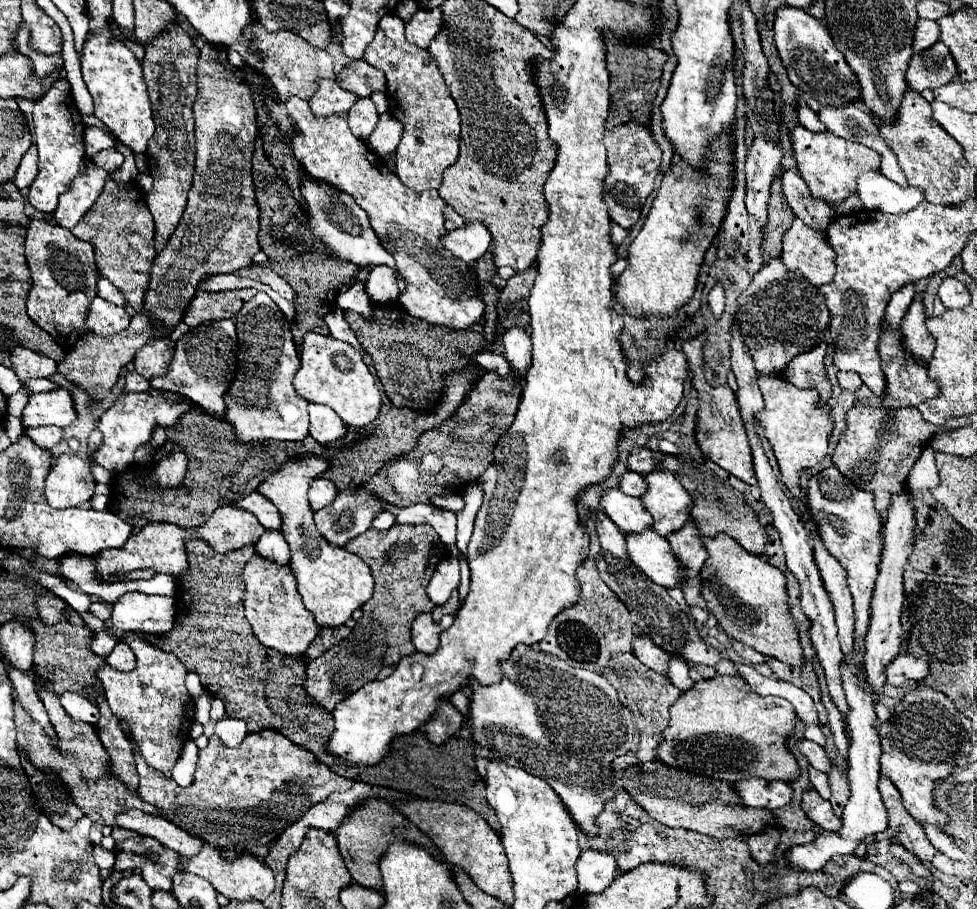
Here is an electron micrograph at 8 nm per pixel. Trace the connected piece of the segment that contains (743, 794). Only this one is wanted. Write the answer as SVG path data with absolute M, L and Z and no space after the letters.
M750 778L734 784L734 790L742 798L744 806L752 808L768 808L776 810L792 800L792 788L788 782L780 780L762 780L762 778Z

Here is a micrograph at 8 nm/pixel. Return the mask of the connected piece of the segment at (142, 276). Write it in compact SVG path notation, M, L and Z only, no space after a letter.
M116 148L100 150L92 158L100 168L108 172L106 184L94 206L84 214L84 218L72 228L72 234L78 240L86 240L94 246L98 272L108 278L128 300L128 304L142 312L144 310L144 292L148 290L152 260L156 258L154 252L154 220L146 206L146 198L142 188L130 180L126 184L118 184L112 178L112 172L120 168L124 156Z

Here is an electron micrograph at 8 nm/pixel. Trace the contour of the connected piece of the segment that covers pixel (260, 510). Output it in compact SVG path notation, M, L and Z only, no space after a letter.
M254 490L248 498L242 498L240 502L221 502L220 506L236 506L236 508L248 510L248 512L252 512L264 524L264 528L272 528L272 530L280 528L280 512L258 490Z

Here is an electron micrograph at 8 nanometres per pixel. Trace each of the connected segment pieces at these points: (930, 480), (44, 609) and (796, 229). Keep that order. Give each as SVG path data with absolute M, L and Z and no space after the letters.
M926 448L916 464L912 466L912 472L908 472L906 486L910 492L920 492L920 490L932 490L938 486L938 472L936 472L936 450Z
M42 594L36 598L36 610L38 610L38 618L44 622L44 624L58 624L58 622L66 622L66 610L70 606L54 596L54 594Z
M800 218L784 234L782 260L788 268L802 272L814 286L830 284L836 272L834 250L822 232L812 232Z

